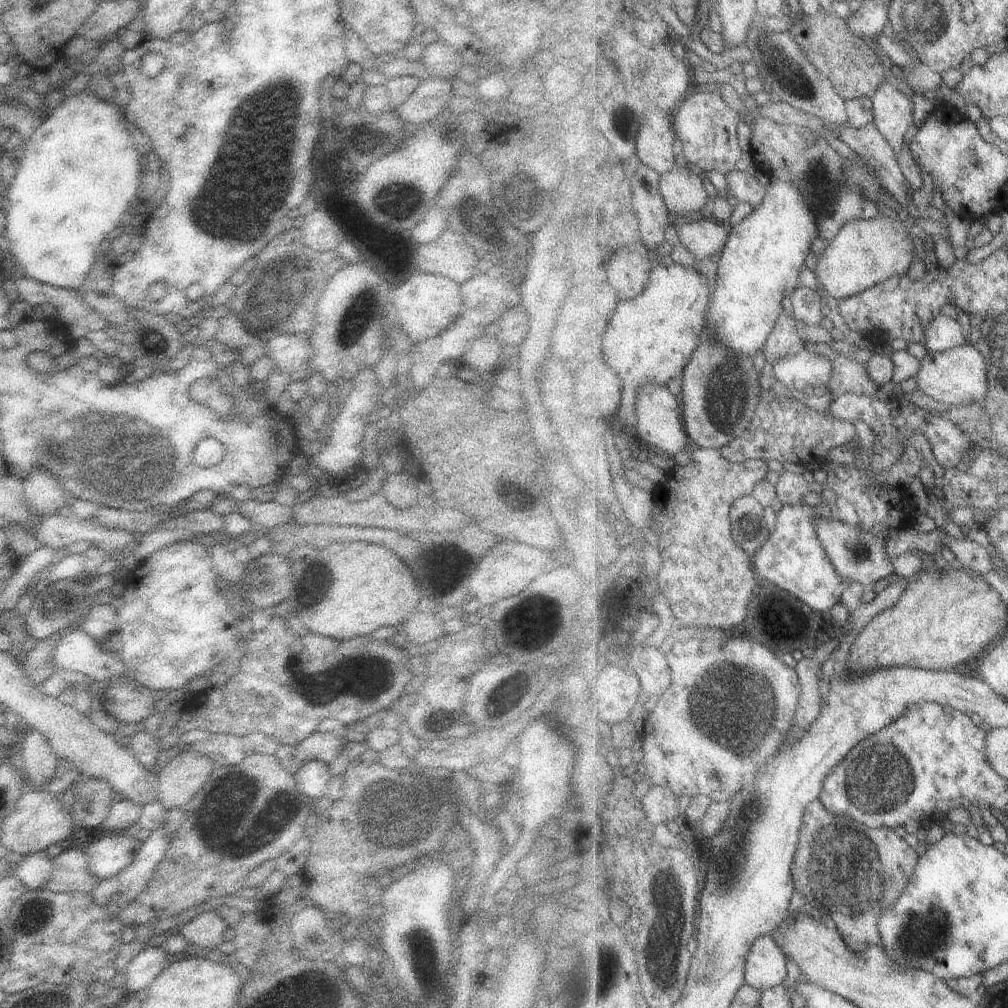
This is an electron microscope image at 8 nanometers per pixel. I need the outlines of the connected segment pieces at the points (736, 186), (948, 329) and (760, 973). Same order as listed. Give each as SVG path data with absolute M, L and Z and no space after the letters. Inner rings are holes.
M733 171L727 176L729 192L733 193L733 196L736 196L741 203L752 204L756 209L764 204L768 188L762 186L762 182L755 175Z
M941 313L925 328L925 344L929 352L945 352L961 345L967 345L966 334L964 334L964 330L962 330L962 326L955 316L950 318L950 316Z
M765 935L752 947L747 959L747 984L764 992L788 978L788 956L773 935Z

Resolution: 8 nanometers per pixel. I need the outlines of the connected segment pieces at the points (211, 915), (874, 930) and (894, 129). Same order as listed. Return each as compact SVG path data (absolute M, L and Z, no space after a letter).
M208 910L187 923L181 934L188 939L189 944L198 946L205 953L220 948L225 942L226 928L227 923L220 917L218 910Z
M821 801L808 806L804 818L799 853L796 854L794 882L796 890L820 912L820 917L836 923L843 932L847 943L859 951L868 943L883 946L879 932L880 916L893 906L907 890L910 878L920 860L920 848L910 846L898 832L889 827L872 829L867 825L852 821L849 817L832 814Z
M883 81L873 97L875 124L888 143L901 151L908 130L914 125L914 101L896 86Z

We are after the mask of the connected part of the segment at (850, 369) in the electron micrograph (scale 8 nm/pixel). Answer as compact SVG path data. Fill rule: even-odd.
M834 349L828 356L833 363L833 376L827 388L835 394L834 400L844 393L883 397L880 393L881 386L871 378L867 364L852 360L845 353L836 352Z

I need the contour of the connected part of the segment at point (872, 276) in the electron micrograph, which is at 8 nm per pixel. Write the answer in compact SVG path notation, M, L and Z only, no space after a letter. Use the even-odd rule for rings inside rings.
M878 216L869 220L850 220L815 260L813 270L820 286L818 292L824 298L834 298L838 302L856 297L858 294L864 293L866 290L872 289L897 275L908 275L908 270L910 270L912 260L916 255L918 254L914 236L908 234L908 228L904 226L903 218L891 220L884 216Z

